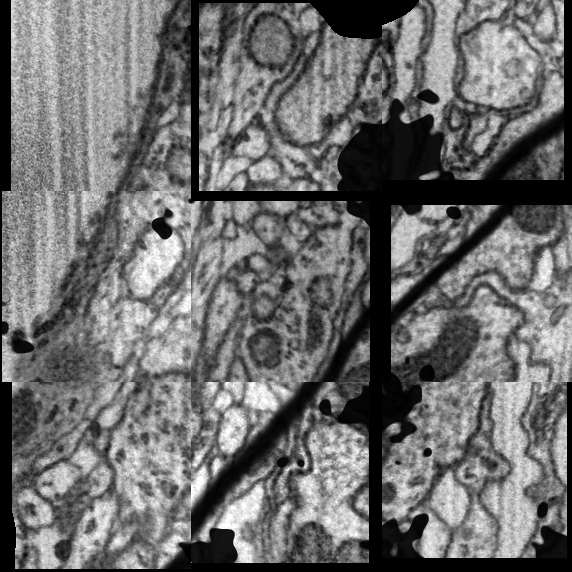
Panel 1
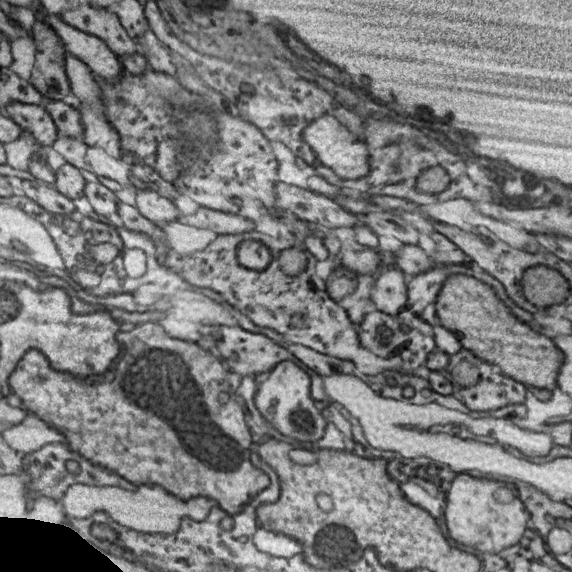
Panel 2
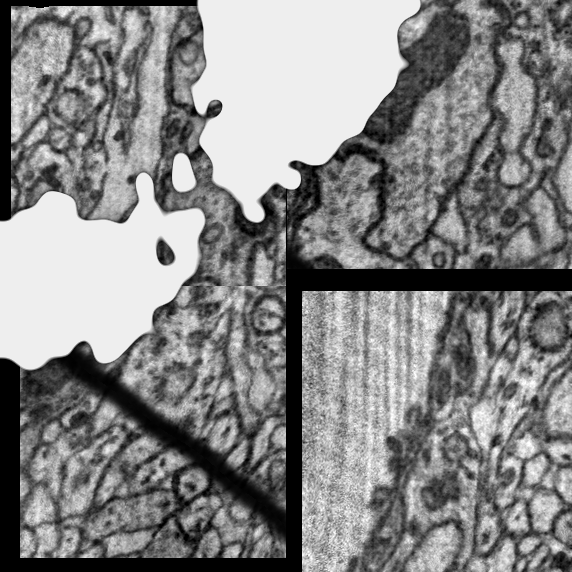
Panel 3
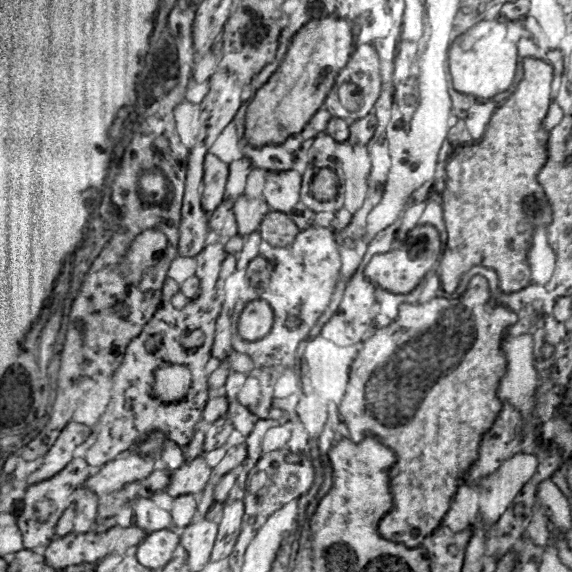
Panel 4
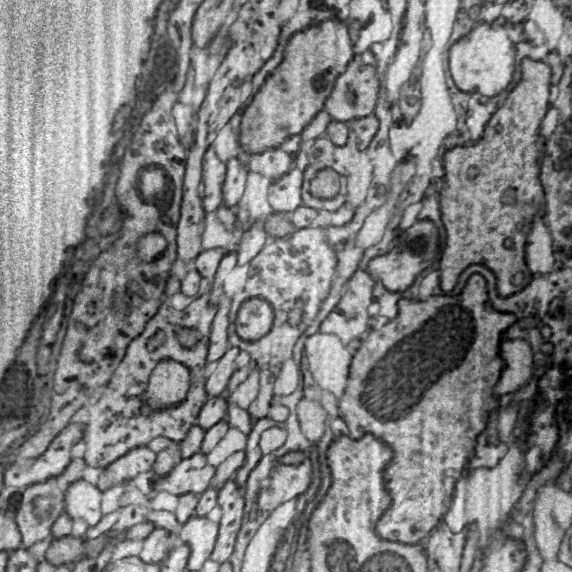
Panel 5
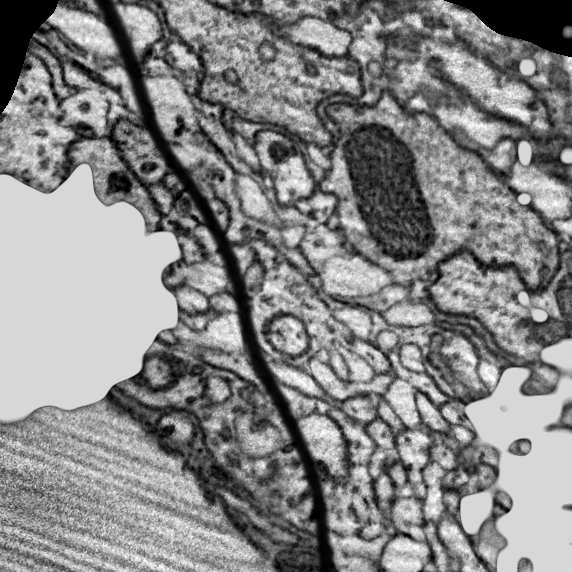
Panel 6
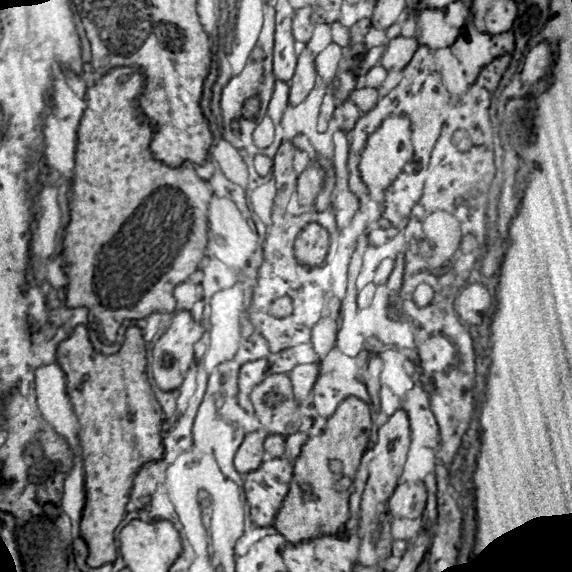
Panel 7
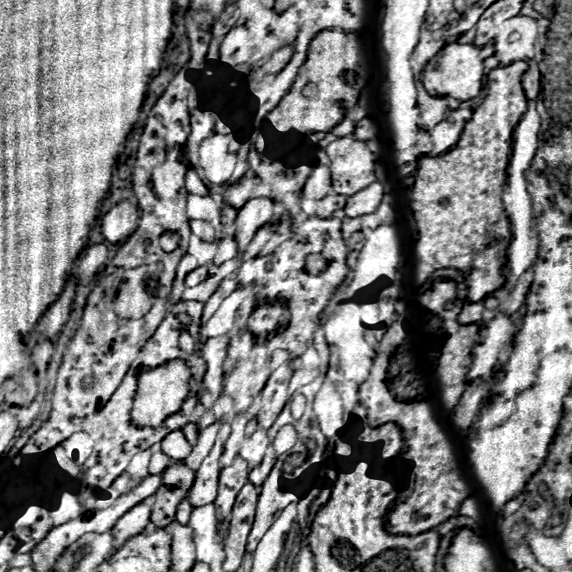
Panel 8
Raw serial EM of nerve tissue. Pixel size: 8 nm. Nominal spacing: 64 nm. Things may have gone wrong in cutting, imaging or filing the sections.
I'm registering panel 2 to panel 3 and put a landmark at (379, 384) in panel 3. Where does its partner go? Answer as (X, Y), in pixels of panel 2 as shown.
(509, 110)

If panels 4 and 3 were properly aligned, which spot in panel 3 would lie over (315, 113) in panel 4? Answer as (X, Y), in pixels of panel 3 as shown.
(34, 123)

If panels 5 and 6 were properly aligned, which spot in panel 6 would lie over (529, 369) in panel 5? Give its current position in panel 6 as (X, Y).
(443, 88)

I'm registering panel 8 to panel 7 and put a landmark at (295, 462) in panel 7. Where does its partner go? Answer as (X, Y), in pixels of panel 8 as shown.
(352, 106)

